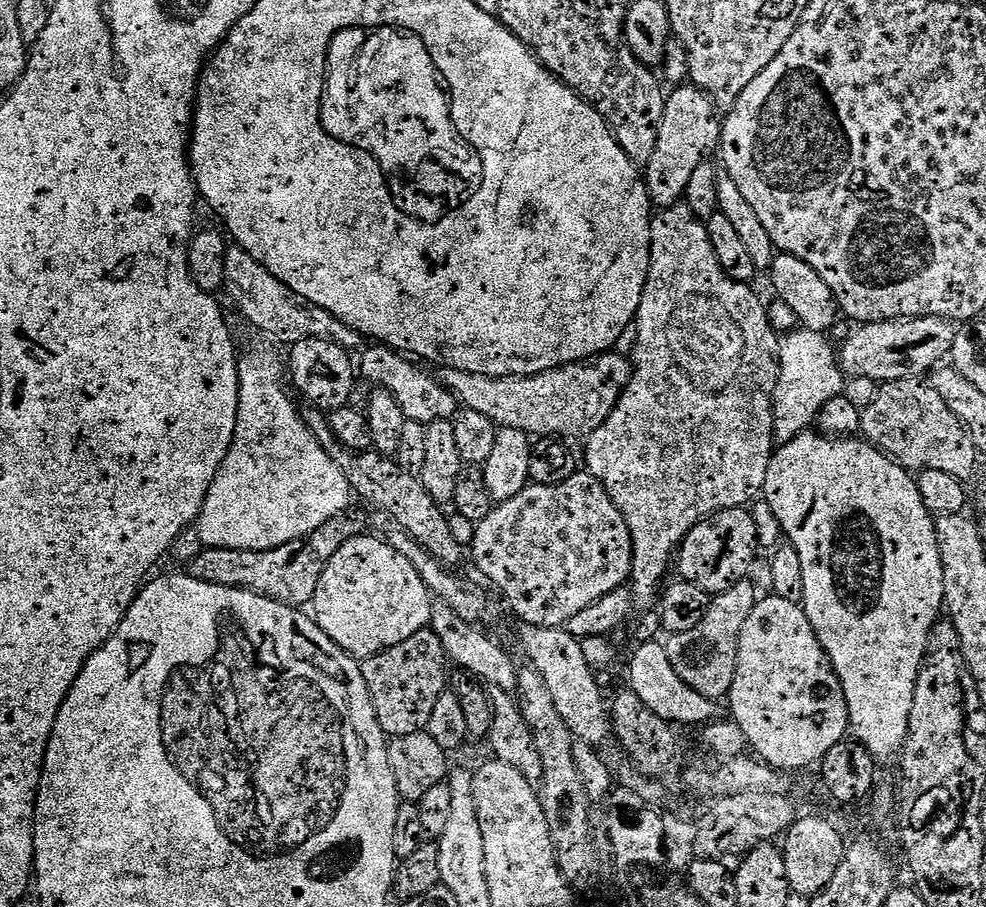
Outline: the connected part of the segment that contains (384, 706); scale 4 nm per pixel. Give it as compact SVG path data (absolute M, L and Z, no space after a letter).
M431 627L361 663L385 735L395 738L423 732L432 718L438 698L447 691L449 672L445 647Z

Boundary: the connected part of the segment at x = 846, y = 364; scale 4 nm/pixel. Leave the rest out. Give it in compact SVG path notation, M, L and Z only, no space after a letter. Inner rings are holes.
M913 316L903 320L874 320L861 323L857 328L860 329L850 333L848 341L844 345L839 345L840 368L844 371L845 377L857 376L860 380L876 380L875 382L927 377L943 361L940 359L943 356L945 359L951 353L952 344L955 342L957 334L953 321L944 320L940 316Z

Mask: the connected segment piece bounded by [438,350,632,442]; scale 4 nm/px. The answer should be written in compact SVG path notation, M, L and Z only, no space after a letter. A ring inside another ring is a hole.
M615 350L604 352L600 356L591 356L589 360L579 360L561 368L551 368L542 374L533 376L487 376L486 374L470 374L459 372L453 368L440 368L438 379L456 396L463 407L484 414L490 422L500 428L513 428L527 432L532 438L563 438L573 442L579 438L587 438L610 418L614 406L624 387L632 377L632 361L627 355L620 355Z

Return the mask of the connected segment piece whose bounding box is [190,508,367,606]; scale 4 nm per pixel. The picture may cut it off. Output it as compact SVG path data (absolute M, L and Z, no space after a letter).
M350 508L342 515L322 522L318 530L301 540L286 542L277 548L255 552L254 550L226 550L225 548L205 548L198 559L190 565L190 574L199 580L205 580L218 586L245 588L268 596L271 600L280 600L283 604L308 606L313 603L315 590L318 589L320 574L334 554L342 549L350 539L365 535L366 516L360 510Z

